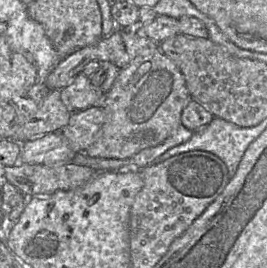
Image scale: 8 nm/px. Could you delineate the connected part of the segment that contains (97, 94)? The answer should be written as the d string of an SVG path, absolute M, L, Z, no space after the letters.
M80 73L66 87L60 90L61 100L71 111L81 111L93 106L102 105L105 97L101 87L91 84L89 78Z

